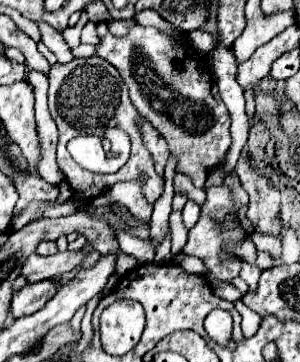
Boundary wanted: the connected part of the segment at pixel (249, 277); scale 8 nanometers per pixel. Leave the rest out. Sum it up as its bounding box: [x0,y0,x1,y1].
[239,264,261,292]

